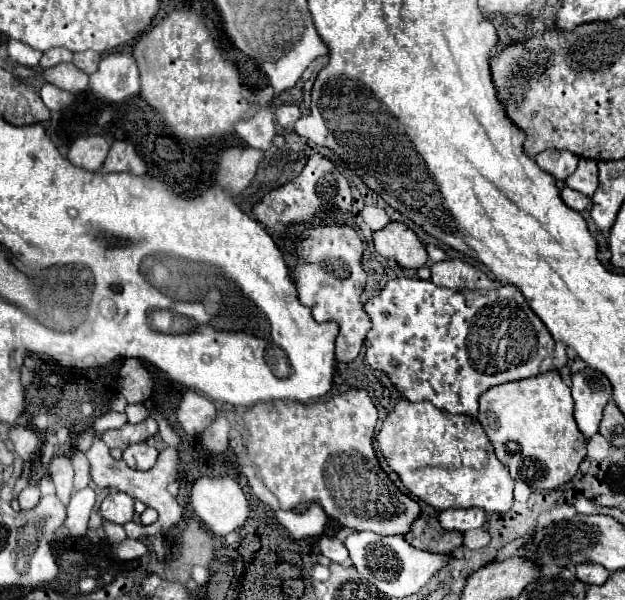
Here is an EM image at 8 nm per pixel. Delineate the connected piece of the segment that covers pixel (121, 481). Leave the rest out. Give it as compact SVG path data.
M100 438L94 440L92 448L86 452L86 458L88 458L88 462L90 462L90 478L92 478L92 482L94 482L96 486L100 486L100 488L114 488L114 490L118 490L118 492L124 492L124 494L132 496L134 500L140 500L140 502L144 502L146 506L154 508L154 510L160 514L158 522L152 524L152 526L141 526L141 524L133 523L133 521L126 523L124 529L127 537L138 539L140 537L152 536L152 534L162 534L162 532L166 532L170 526L174 526L176 522L180 522L180 518L182 518L182 506L180 506L180 504L176 502L176 498L174 498L172 494L168 494L168 490L166 490L168 482L174 482L178 478L178 466L180 466L180 462L178 462L178 452L176 452L174 448L162 450L156 466L154 466L152 470L148 470L148 472L138 472L138 470L130 468L126 462L114 460L114 458L110 456L108 446L106 446Z

